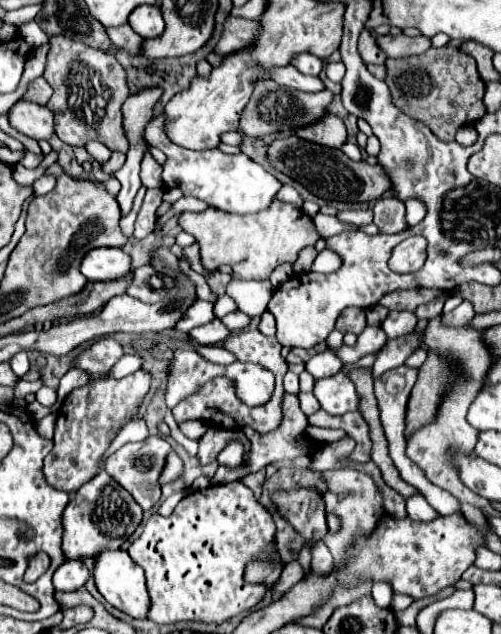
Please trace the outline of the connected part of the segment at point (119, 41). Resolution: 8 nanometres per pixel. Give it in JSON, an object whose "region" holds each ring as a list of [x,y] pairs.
{"region":[[[130,25],[110,27],[110,29],[106,29],[106,31],[108,31],[112,43],[114,43],[118,49],[128,51],[130,55],[142,55],[144,39],[140,39],[140,35],[136,35],[136,31],[132,31]]]}

